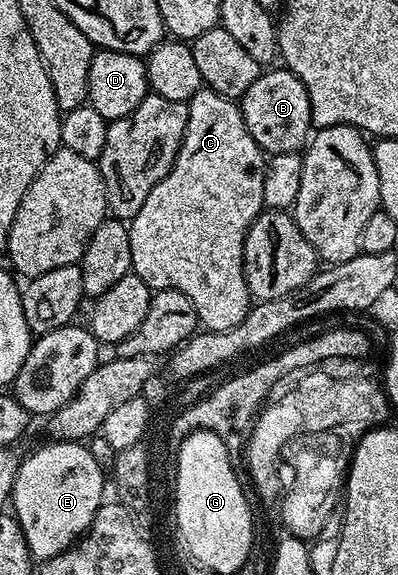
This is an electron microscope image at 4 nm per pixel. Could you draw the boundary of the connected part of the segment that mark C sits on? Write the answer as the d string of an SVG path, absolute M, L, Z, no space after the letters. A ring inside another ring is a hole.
M204 86L201 87L199 92L193 94L191 100L187 101L187 105L188 121L186 122L186 134L182 138L182 146L174 158L174 166L168 171L166 178L162 178L162 182L158 182L158 186L154 186L154 190L150 190L150 195L147 196L146 202L142 202L142 210L138 210L136 217L128 224L132 272L138 278L142 278L142 282L146 282L146 286L150 289L169 288L170 290L182 290L182 294L186 294L186 298L190 298L190 302L194 302L197 321L207 331L225 332L234 326L238 326L242 322L242 318L246 318L249 308L254 303L252 295L248 293L248 287L246 286L244 243L246 242L246 234L250 230L250 226L259 218L261 212L265 211L264 199L262 198L262 182L264 181L266 154L258 146L258 142L254 142L254 138L250 138L250 130L246 130L246 122L242 118L239 103L235 99L218 94L212 91L211 88Z

